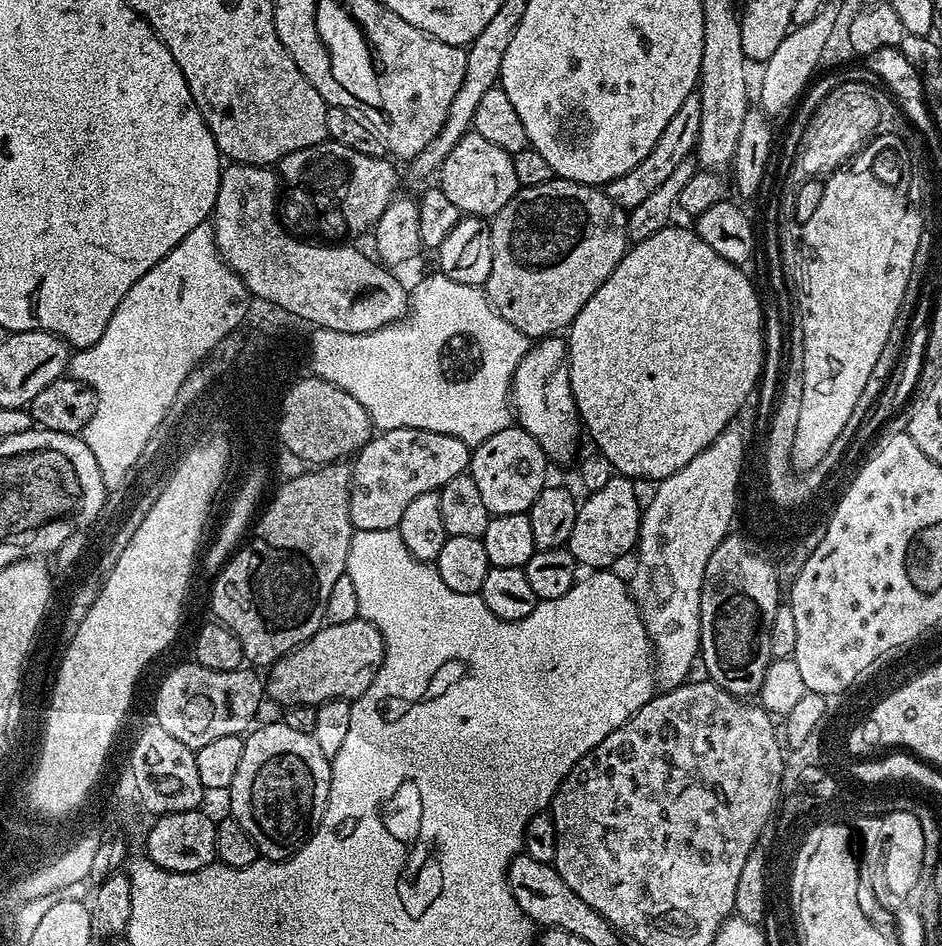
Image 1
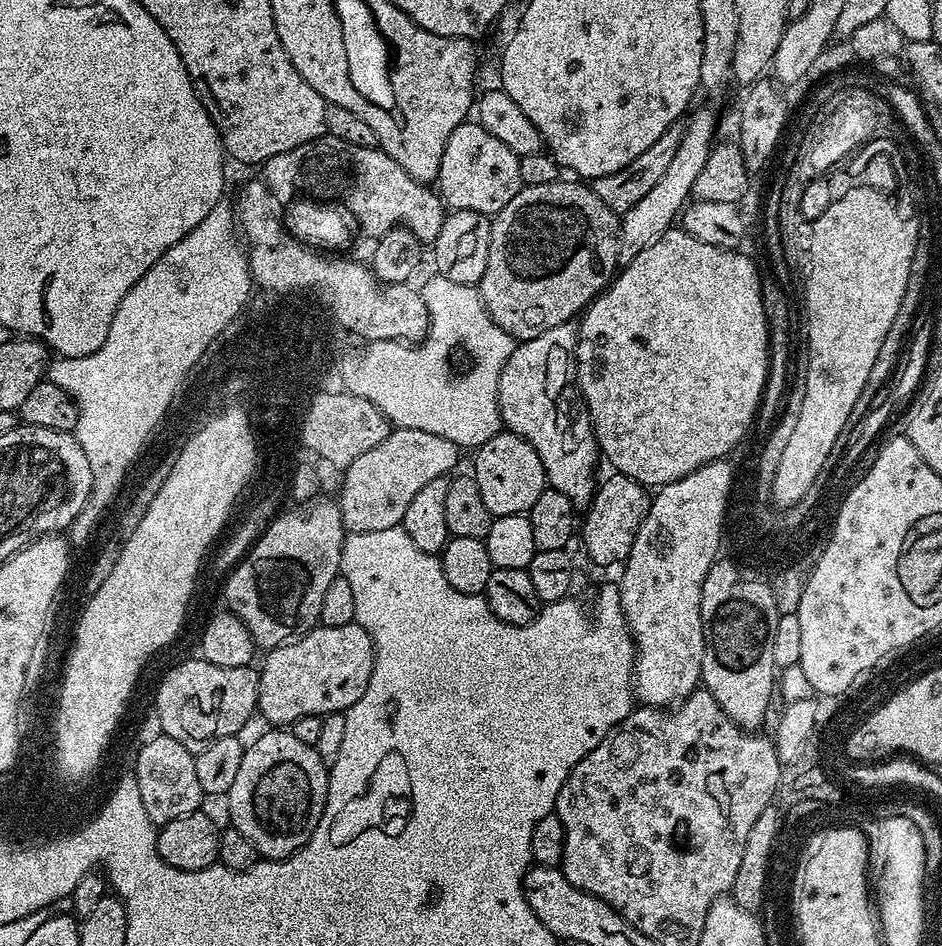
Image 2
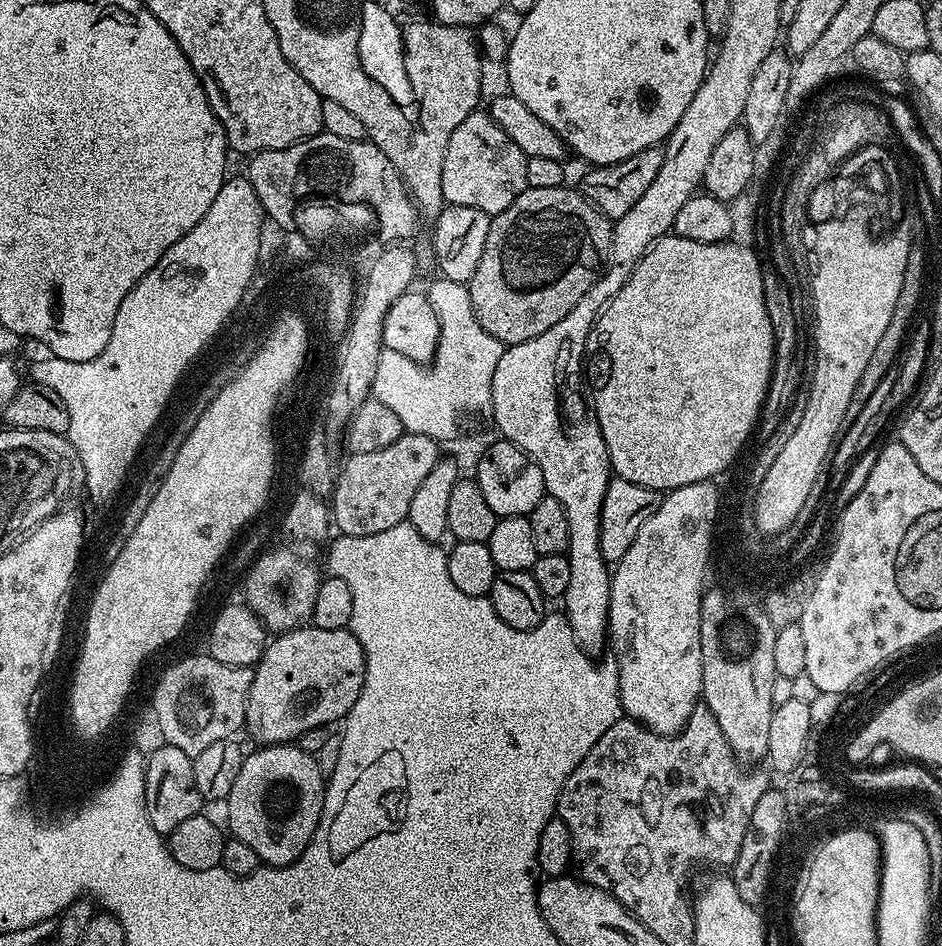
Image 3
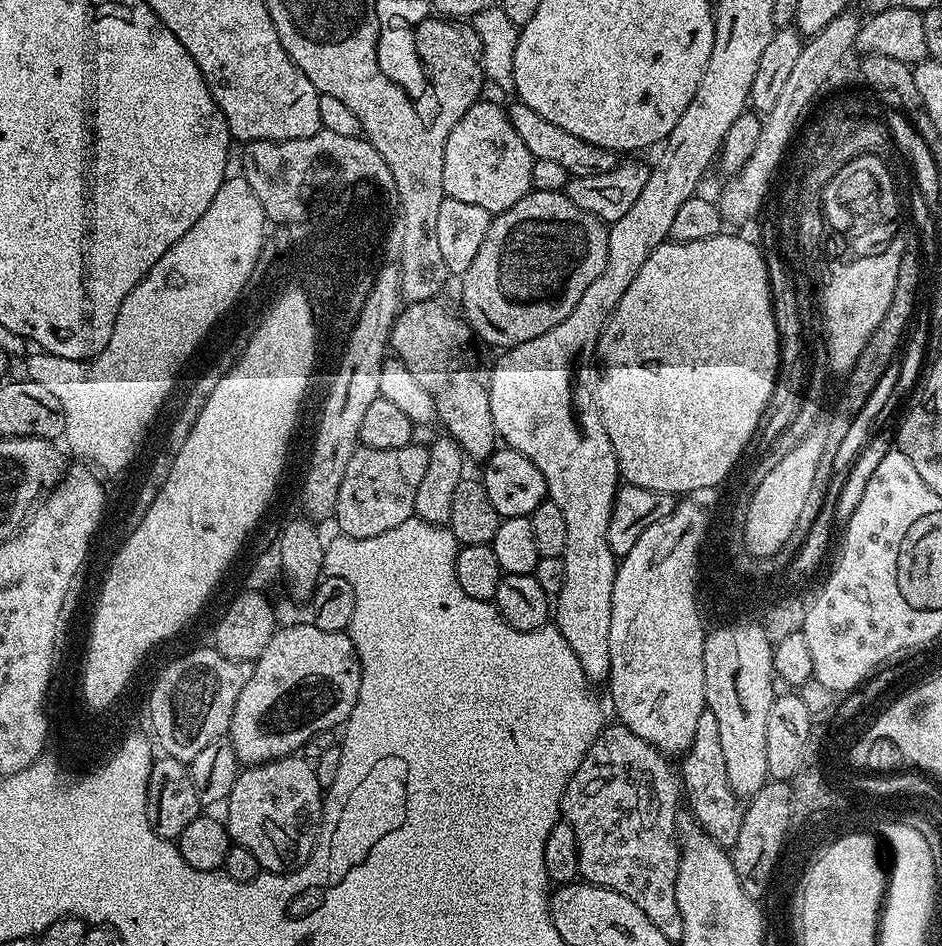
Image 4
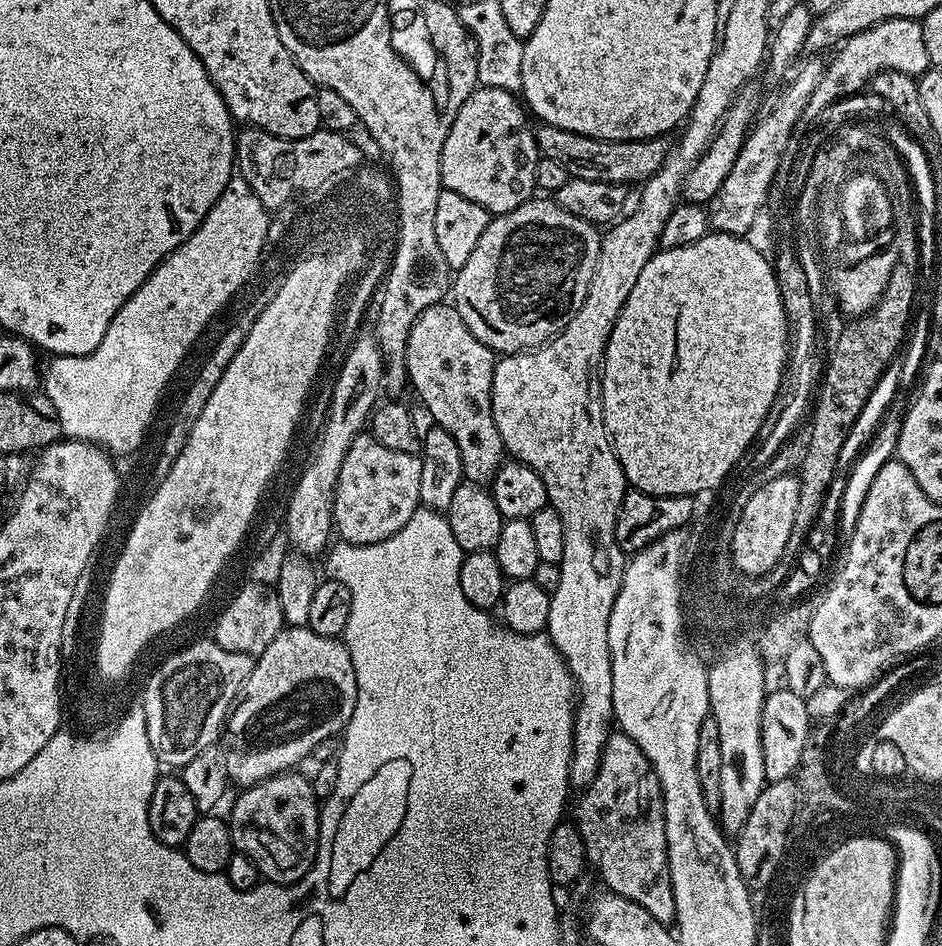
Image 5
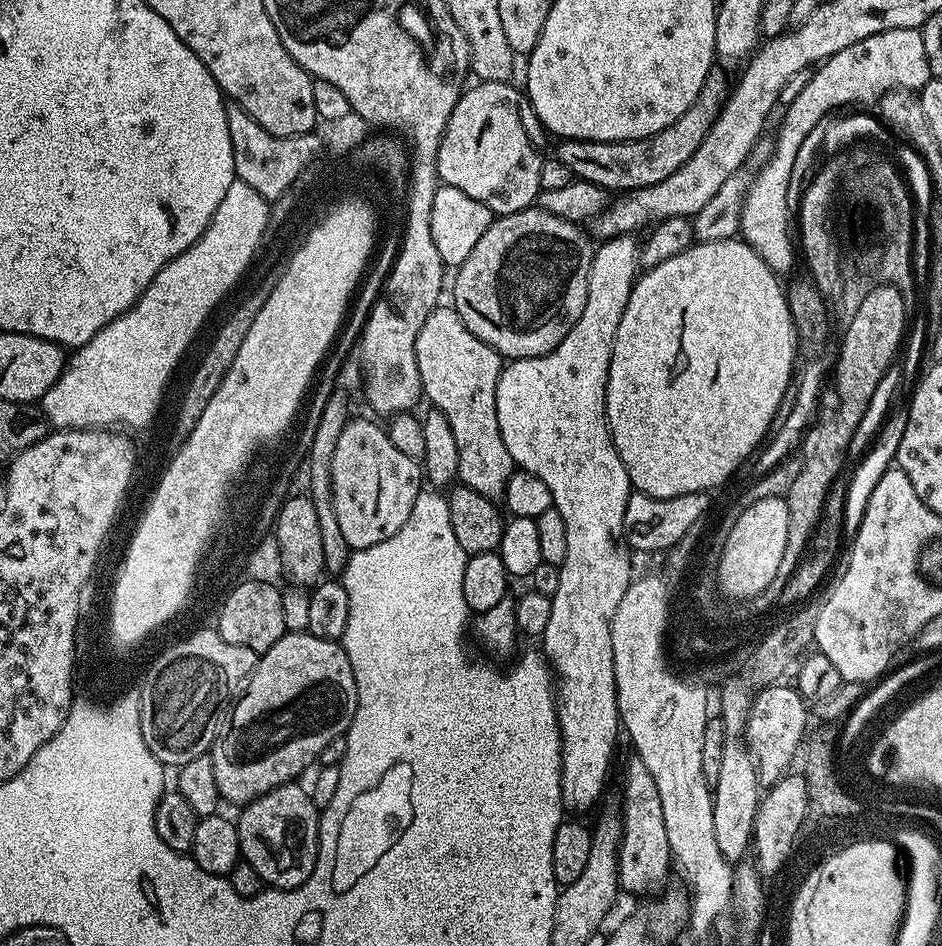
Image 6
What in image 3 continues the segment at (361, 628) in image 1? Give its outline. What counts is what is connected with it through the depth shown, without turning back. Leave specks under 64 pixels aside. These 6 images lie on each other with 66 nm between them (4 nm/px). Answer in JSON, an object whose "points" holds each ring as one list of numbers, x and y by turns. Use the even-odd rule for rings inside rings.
{"points":[[315,626,293,628,291,632,279,633,269,639,262,658,254,665,252,685,246,702,244,728,260,746,291,744,312,727,324,727,343,721,354,702,360,697,364,685,366,662,364,647,348,628,322,630]]}

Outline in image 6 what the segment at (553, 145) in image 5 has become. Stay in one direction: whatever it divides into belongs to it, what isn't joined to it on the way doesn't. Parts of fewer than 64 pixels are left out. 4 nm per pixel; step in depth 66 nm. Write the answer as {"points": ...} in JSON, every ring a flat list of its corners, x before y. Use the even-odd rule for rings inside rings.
{"points":[[709,83,706,90,701,91,696,97,695,104,688,109,686,115,675,120,670,126,666,126,666,130,658,134,641,140,615,140,614,142,561,139,557,143,560,145,554,152,555,159,562,161,572,171,573,177,597,184,599,188,612,194,628,194,635,188,654,186,670,178,674,170,681,168,698,150,698,146,703,144,704,137,709,135,714,123,711,104,721,103,719,86,711,84]]}

